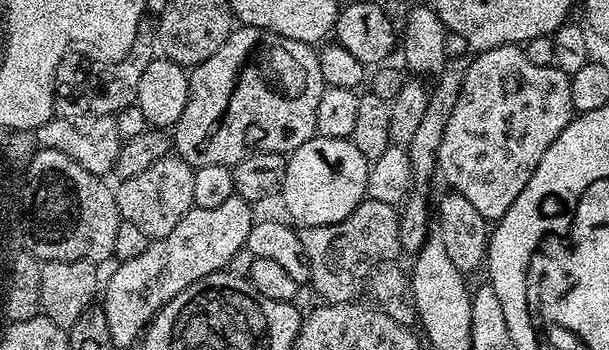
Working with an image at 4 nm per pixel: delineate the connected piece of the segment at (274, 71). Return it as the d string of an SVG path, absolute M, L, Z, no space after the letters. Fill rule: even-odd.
M237 27L206 62L191 69L186 110L174 126L174 152L193 169L227 164L234 166L251 152L290 153L316 135L318 101L326 85L317 49L261 28Z

